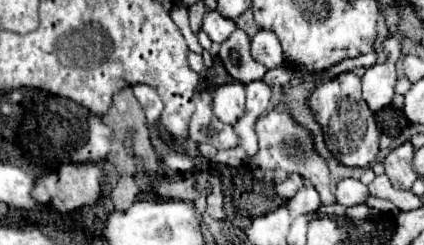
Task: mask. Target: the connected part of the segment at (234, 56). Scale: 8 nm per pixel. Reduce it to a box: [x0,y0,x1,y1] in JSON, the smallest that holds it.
[220,29,266,85]

